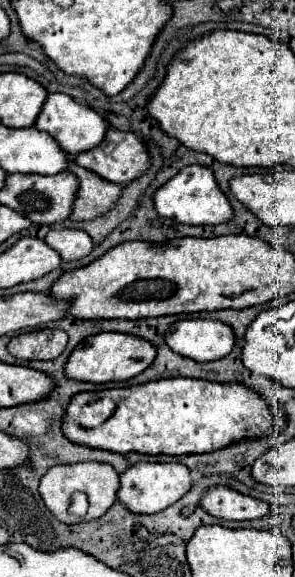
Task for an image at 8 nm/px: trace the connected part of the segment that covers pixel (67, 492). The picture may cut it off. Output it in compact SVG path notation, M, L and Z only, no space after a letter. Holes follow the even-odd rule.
M80 462L80 464L68 464L68 466L52 466L40 480L40 496L42 500L46 502L48 510L64 524L76 524L78 520L84 520L84 522L90 522L90 520L96 520L100 516L104 516L108 512L108 508L112 506L112 502L116 500L116 492L120 488L120 480L118 480L118 472L108 466L108 464L102 464L102 462ZM74 492L84 492L88 496L88 512L78 518L78 516L72 516L68 512L70 504L72 504L72 494Z

